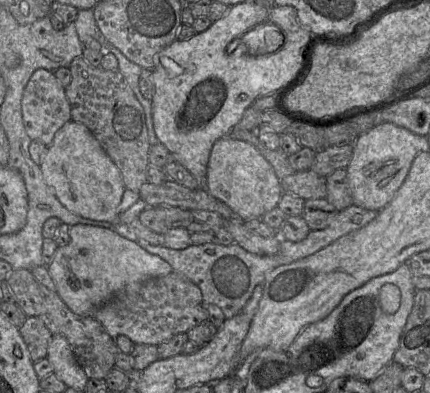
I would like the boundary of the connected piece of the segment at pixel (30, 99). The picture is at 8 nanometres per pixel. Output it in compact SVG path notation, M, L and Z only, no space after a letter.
M40 68L30 77L21 101L22 119L26 133L31 140L41 142L47 148L56 132L71 120L70 105L65 96L64 87L54 76L54 72Z

